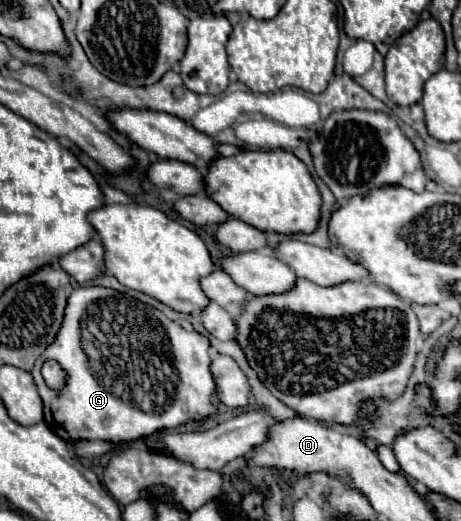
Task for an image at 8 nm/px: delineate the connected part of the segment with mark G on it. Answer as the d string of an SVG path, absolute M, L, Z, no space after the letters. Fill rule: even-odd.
M103 286L75 288L67 300L63 326L55 342L41 354L33 368L33 380L43 400L44 418L52 420L50 428L63 440L107 440L115 446L133 444L161 430L177 428L189 418L207 418L215 412L215 382L209 370L209 338L199 332L187 332L163 312L139 304L117 290ZM45 360L55 360L65 370L67 380L61 390L49 388L41 376Z

